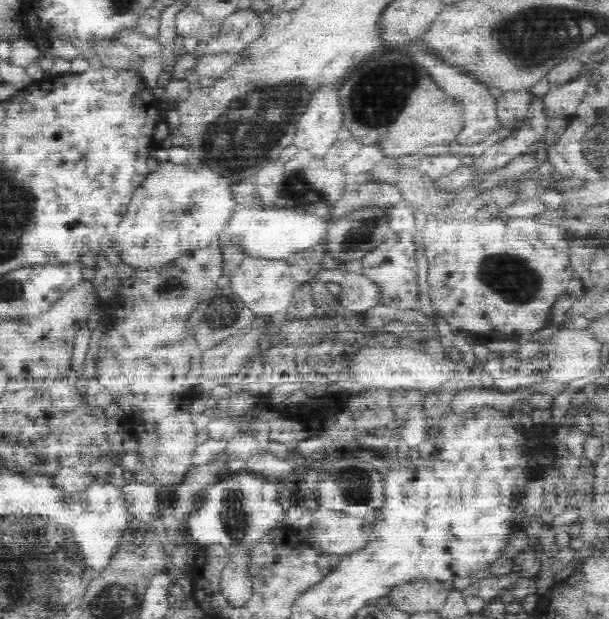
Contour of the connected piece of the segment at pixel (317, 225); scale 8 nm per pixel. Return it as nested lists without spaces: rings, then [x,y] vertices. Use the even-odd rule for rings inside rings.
[[[238,206],[232,214],[230,226],[227,231],[218,236],[218,240],[228,240],[238,236],[242,240],[242,246],[246,254],[252,256],[264,256],[272,259],[288,259],[290,254],[304,252],[312,249],[316,244],[324,245],[326,232],[330,226],[330,218],[316,216],[311,212],[300,212],[292,208],[264,208],[264,206]],[[228,234],[228,236],[224,236]]]

